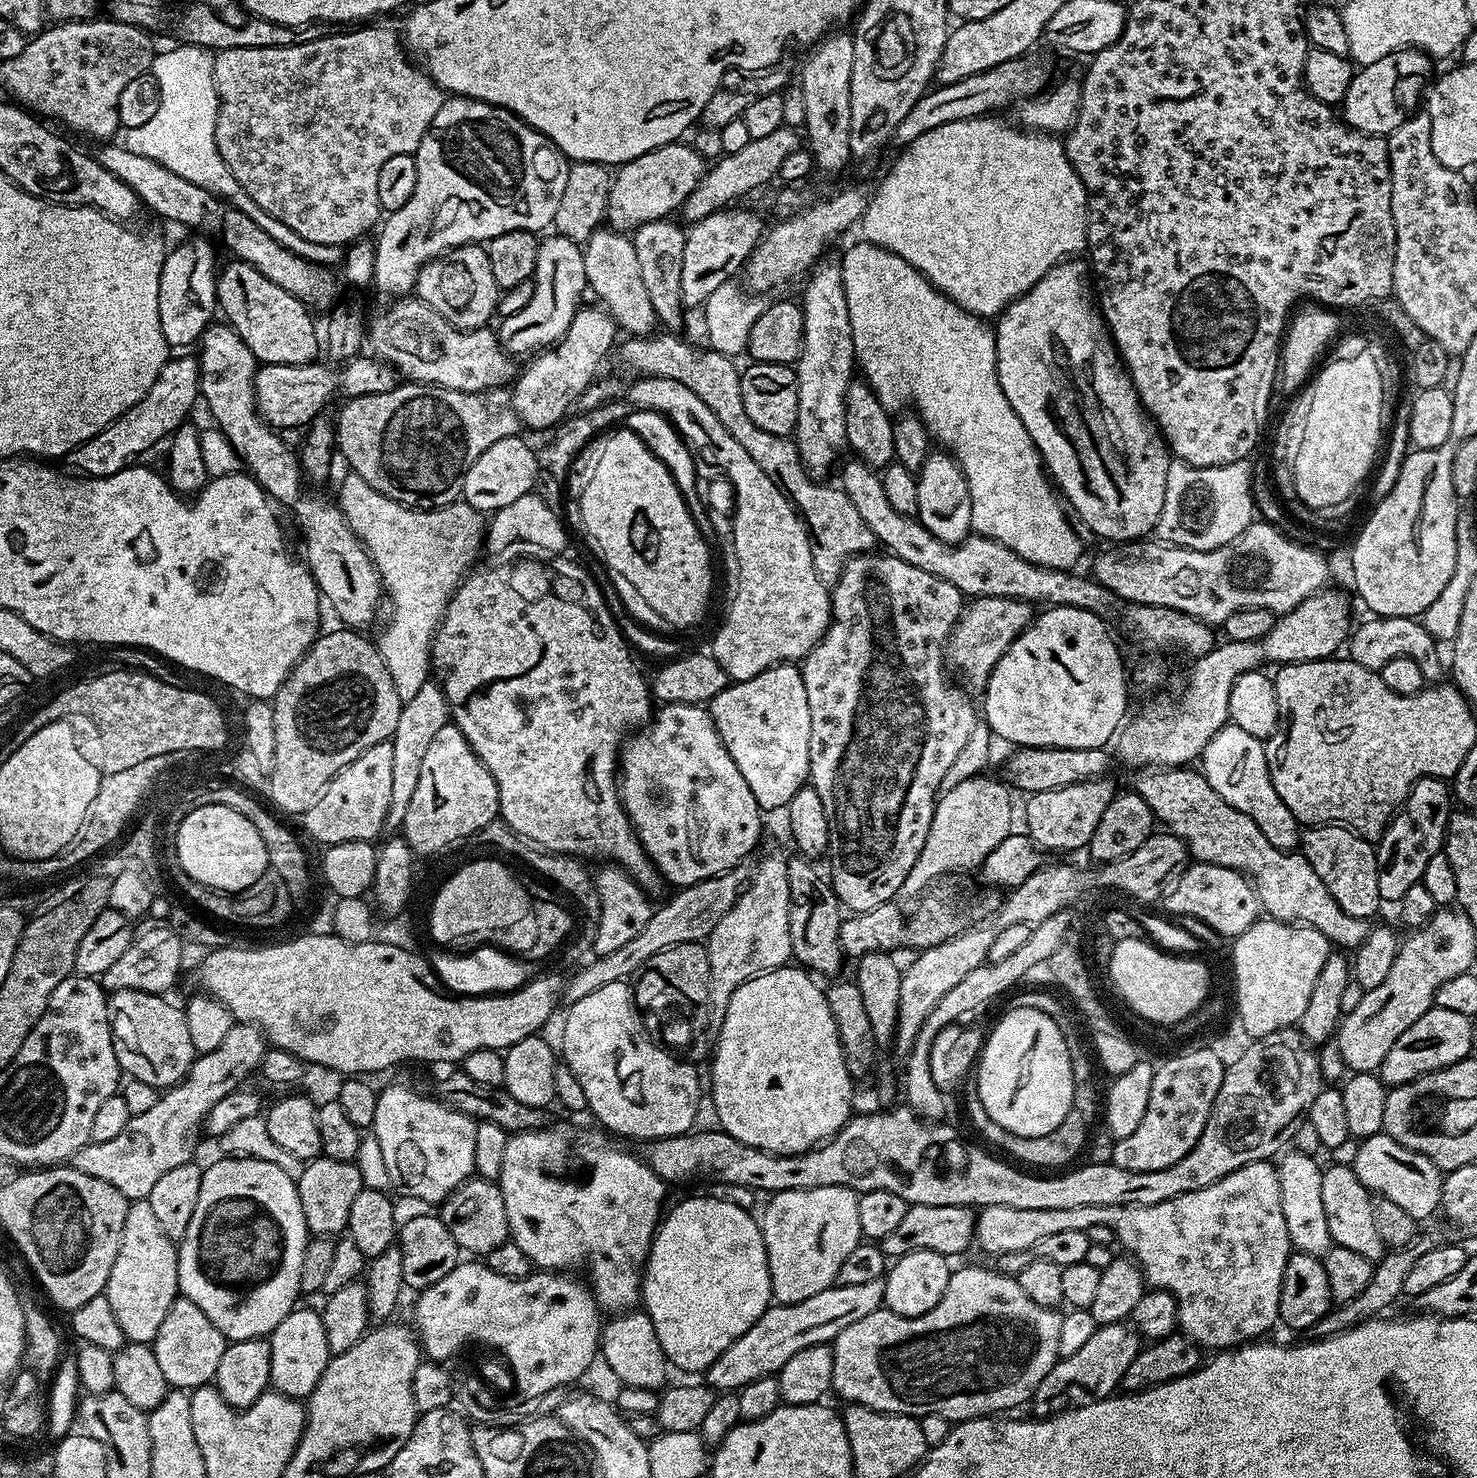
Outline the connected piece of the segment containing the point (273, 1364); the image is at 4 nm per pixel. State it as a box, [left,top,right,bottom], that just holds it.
[270,1307,330,1401]

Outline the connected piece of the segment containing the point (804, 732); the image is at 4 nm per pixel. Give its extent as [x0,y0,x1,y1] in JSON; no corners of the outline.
[710,662,810,810]

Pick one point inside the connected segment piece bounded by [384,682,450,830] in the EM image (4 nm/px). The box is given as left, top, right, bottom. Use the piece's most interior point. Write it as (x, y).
(421, 717)

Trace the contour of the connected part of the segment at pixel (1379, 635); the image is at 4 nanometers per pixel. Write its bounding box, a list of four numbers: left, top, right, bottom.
[1346,615,1445,682]

